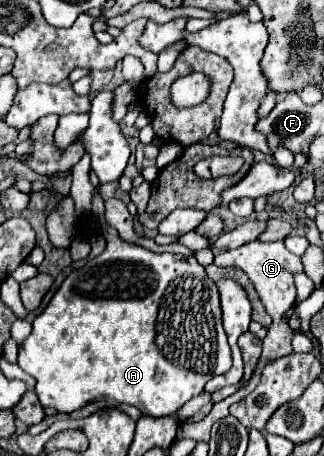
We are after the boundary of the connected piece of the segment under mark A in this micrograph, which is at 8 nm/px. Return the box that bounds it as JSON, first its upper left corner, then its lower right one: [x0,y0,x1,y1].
[18,191,232,417]

